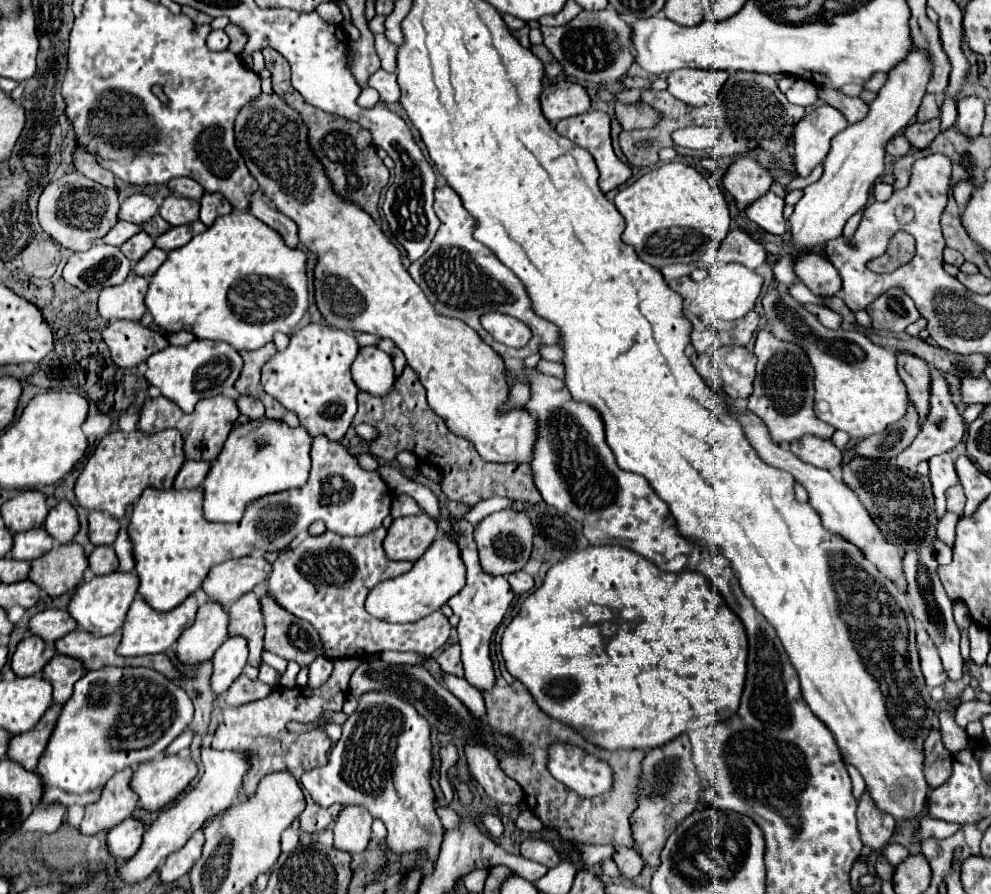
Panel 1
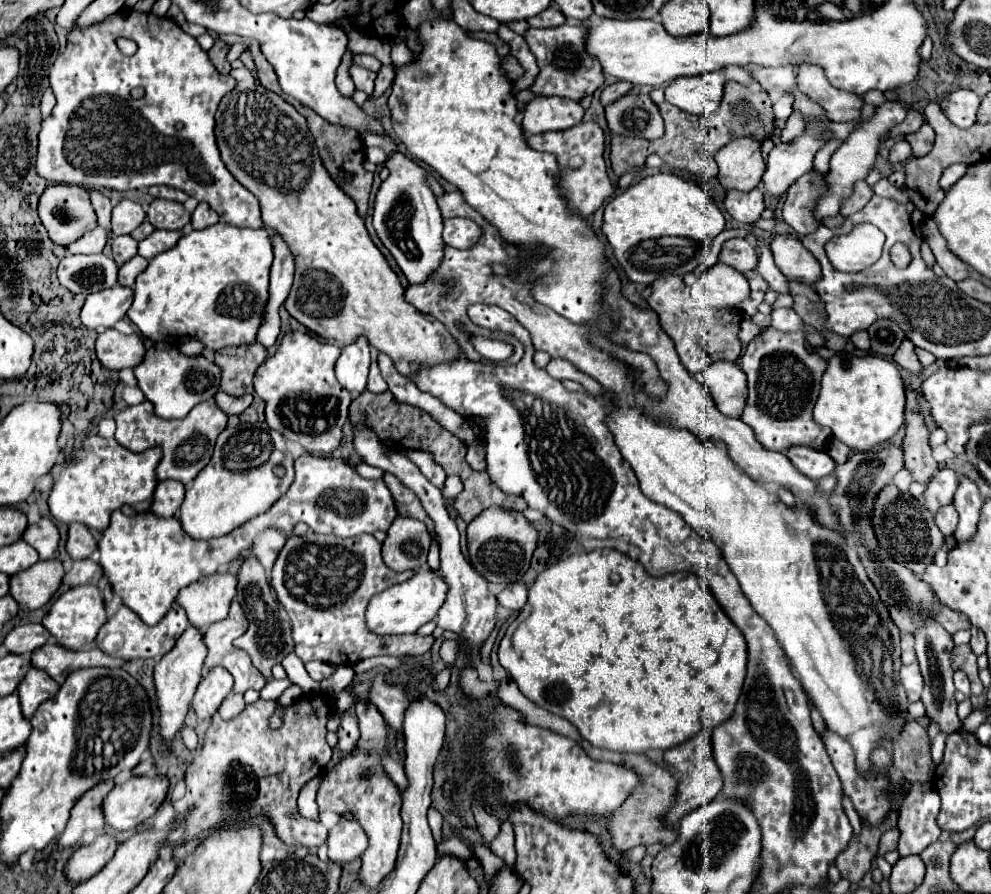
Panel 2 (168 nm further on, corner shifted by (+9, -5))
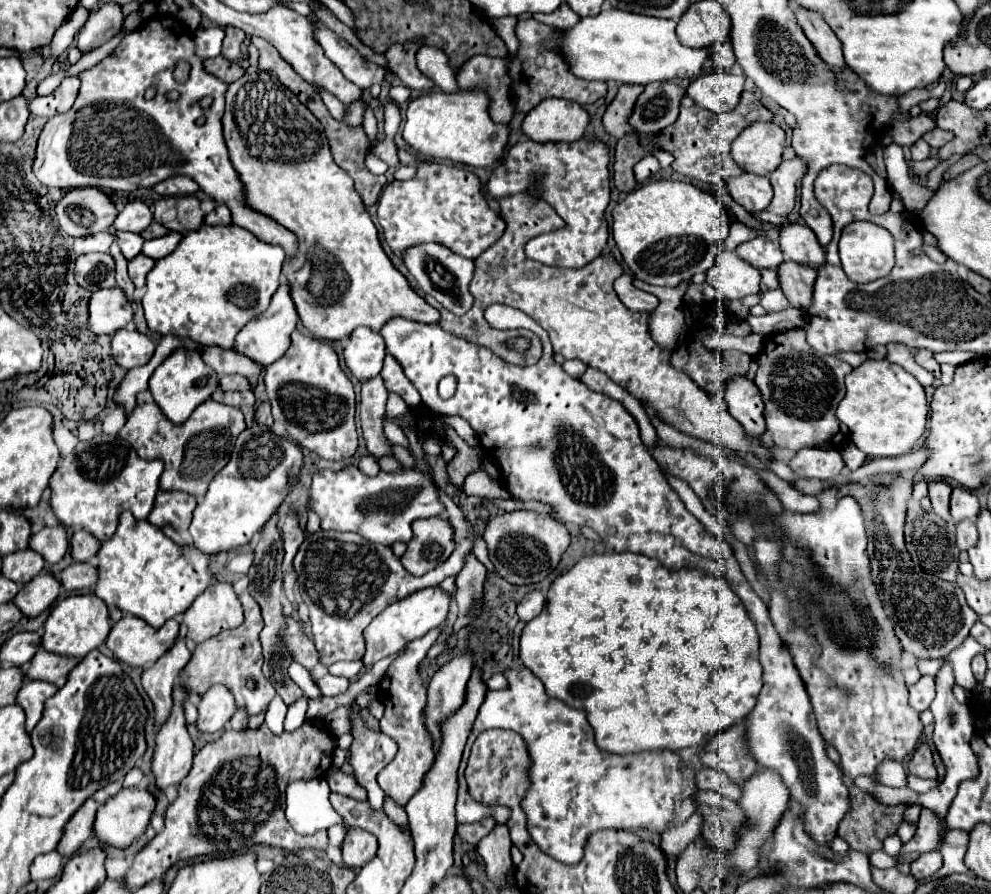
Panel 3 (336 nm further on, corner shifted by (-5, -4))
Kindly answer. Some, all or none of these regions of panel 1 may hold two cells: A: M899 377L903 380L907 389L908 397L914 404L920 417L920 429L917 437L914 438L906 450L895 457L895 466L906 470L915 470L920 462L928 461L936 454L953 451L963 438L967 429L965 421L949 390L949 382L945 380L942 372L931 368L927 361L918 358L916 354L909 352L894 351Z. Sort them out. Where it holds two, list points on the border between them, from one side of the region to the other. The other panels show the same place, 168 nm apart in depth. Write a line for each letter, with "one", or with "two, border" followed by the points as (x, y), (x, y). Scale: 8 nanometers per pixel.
A: two, border (931, 368), (929, 370), (928, 411), (921, 422)

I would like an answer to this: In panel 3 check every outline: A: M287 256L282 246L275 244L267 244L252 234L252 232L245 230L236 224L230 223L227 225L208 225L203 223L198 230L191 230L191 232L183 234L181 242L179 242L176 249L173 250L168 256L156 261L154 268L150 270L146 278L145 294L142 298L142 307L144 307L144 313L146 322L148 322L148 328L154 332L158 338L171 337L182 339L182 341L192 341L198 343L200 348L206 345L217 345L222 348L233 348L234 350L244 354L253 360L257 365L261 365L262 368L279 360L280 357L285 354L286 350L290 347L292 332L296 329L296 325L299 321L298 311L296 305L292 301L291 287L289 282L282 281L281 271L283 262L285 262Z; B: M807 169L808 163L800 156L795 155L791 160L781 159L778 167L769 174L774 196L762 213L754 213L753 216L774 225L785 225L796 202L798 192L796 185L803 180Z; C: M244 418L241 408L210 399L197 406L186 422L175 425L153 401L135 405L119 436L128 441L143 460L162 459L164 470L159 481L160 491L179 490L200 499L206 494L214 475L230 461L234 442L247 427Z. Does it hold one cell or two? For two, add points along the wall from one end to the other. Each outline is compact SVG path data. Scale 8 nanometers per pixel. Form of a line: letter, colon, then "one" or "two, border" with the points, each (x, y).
A: two, border (282, 281), (270, 298), (265, 312), (251, 320), (236, 335), (233, 347)
B: one
C: one

